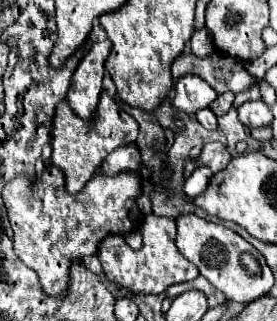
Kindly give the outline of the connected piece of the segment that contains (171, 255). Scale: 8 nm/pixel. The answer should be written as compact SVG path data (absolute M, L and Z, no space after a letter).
M146 215L146 223L142 227L142 249L134 251L126 245L122 235L108 235L98 247L98 259L102 263L104 275L108 281L126 289L132 295L158 295L164 293L168 285L190 281L198 277L198 267L194 267L174 245L176 227L168 217Z

